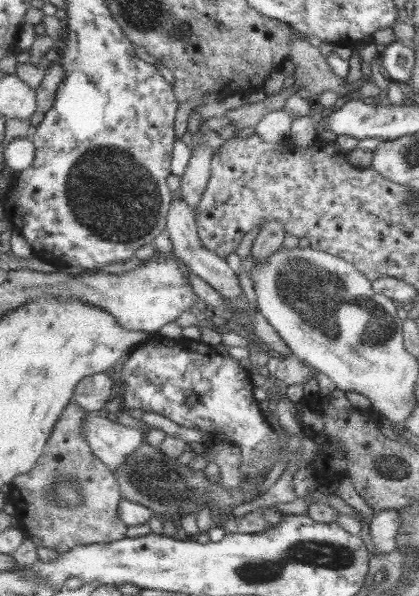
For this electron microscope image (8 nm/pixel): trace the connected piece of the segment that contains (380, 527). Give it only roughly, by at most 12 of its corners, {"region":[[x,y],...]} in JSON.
{"region":[[396,510],[374,512],[369,535],[374,555],[396,548]]}

